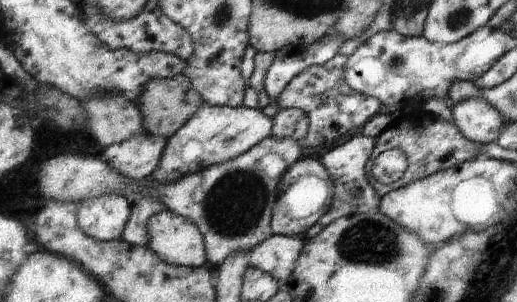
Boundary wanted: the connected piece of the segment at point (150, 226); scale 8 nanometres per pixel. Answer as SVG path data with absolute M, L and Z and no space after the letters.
M166 210L146 223L147 249L170 265L199 268L206 263L203 235L189 218Z

